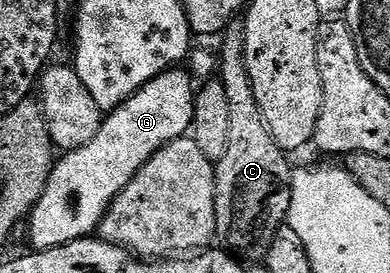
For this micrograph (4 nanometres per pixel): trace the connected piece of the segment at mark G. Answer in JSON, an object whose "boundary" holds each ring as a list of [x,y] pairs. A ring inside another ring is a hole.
{"boundary":[[[184,69],[164,71],[154,77],[154,81],[138,89],[138,93],[134,93],[122,105],[103,116],[98,133],[94,133],[91,141],[73,151],[63,152],[53,162],[50,181],[46,181],[46,189],[26,223],[28,239],[32,242],[31,250],[45,251],[51,247],[66,245],[70,241],[89,238],[99,228],[104,214],[108,212],[118,193],[122,193],[122,189],[130,185],[142,165],[150,161],[150,157],[154,157],[158,149],[162,149],[170,141],[185,138],[191,132],[197,88],[194,86],[193,76],[187,70],[180,70]]]}

